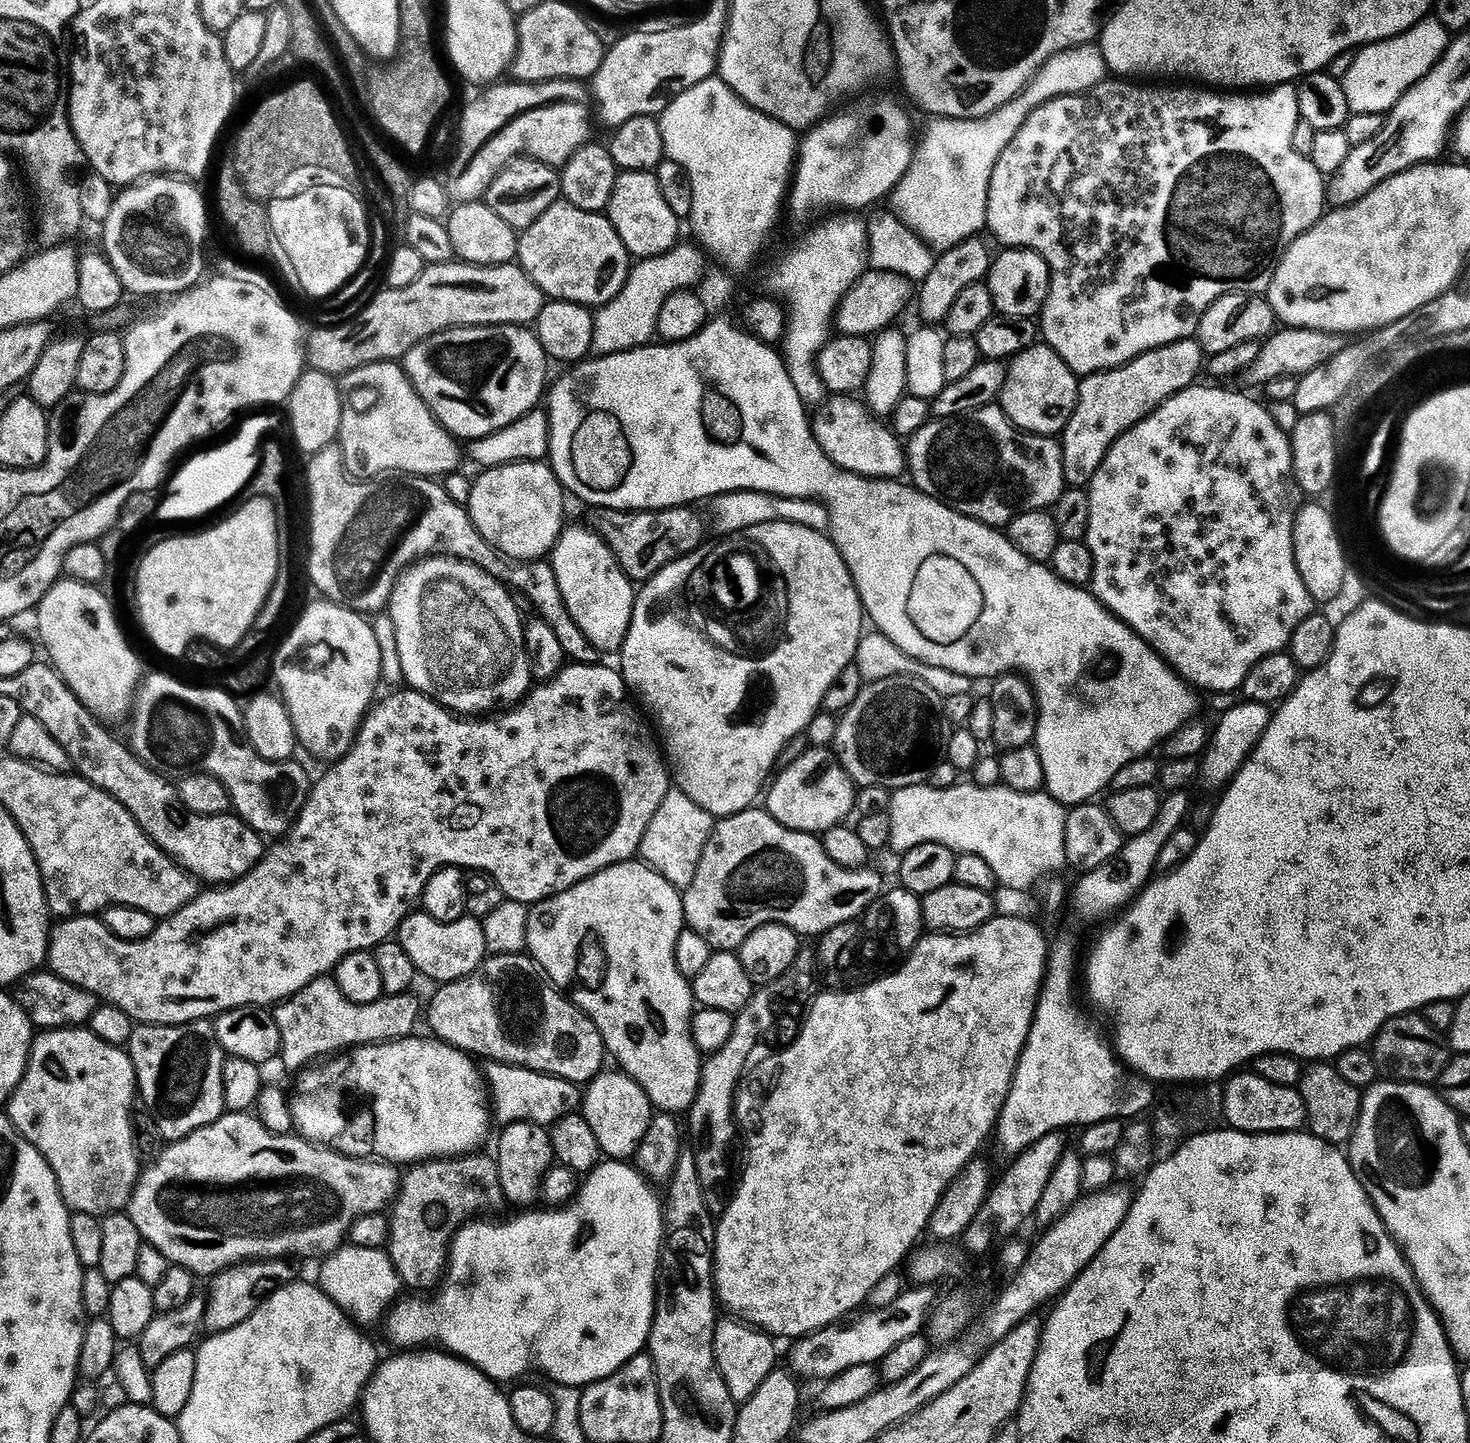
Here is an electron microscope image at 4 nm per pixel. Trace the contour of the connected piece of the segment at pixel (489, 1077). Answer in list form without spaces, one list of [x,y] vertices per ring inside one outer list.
[[[492,1062],[487,1067],[483,1069],[483,1073],[490,1097],[490,1107],[497,1125],[530,1122],[551,1126],[564,1116],[573,1115],[581,1107],[581,1089],[569,1080],[525,1068],[514,1068],[511,1064]]]

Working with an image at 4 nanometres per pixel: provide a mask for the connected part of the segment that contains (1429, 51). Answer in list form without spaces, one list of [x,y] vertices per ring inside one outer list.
[[[1425,18],[1402,34],[1377,44],[1363,45],[1351,57],[1352,65],[1342,75],[1346,102],[1352,113],[1378,115],[1391,112],[1393,106],[1443,58],[1449,43],[1448,29],[1435,18]]]

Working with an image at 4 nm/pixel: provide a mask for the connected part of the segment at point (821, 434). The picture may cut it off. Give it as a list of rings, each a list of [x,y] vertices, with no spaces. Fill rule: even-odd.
[[[838,396],[827,401],[828,412],[813,421],[816,441],[838,467],[868,479],[899,479],[907,471],[907,453],[901,439],[879,424],[861,401]]]

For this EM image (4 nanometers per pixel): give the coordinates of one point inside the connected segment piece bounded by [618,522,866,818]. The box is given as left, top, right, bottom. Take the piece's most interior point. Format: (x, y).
(730, 689)

